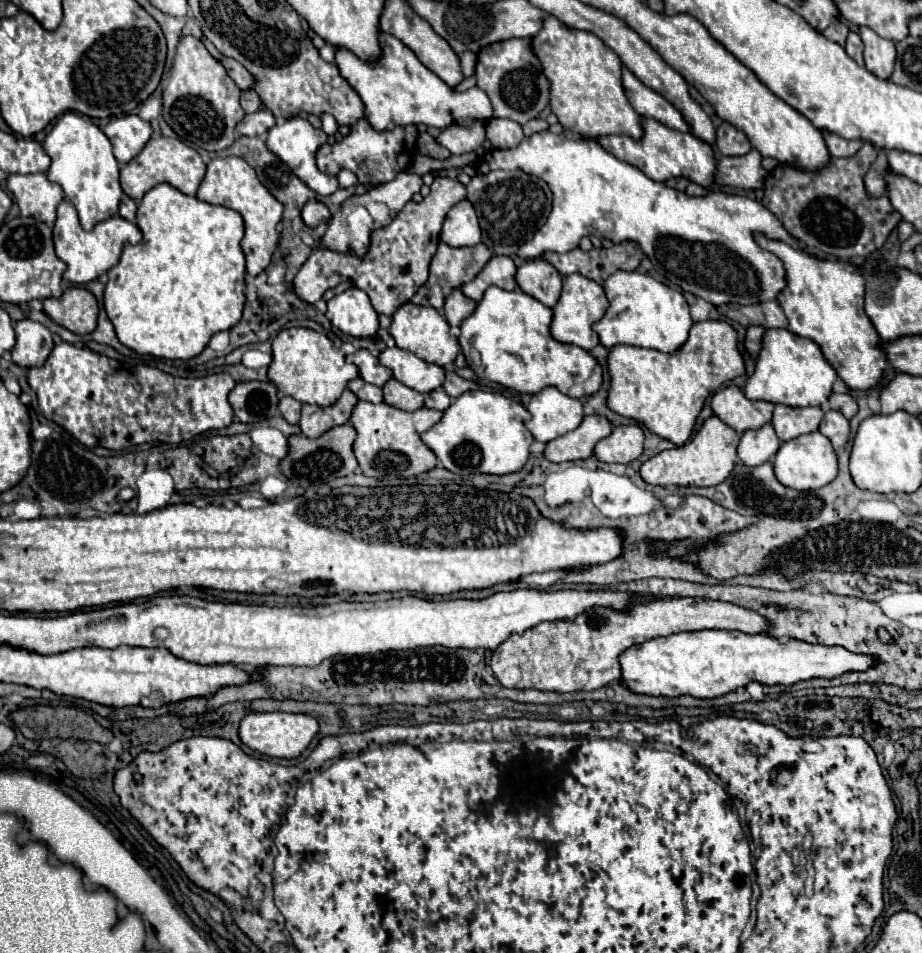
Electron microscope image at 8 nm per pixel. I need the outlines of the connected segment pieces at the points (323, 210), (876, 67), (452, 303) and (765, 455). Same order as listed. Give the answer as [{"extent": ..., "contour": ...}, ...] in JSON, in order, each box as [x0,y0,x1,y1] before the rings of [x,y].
[{"extent":[303,200,331,228],"contour":[[[309,200],[303,206],[303,220],[305,220],[305,224],[309,228],[315,228],[317,224],[321,224],[321,222],[325,222],[329,218],[331,218],[329,208],[323,202],[319,202],[319,200]]]},{"extent":[857,26,895,80],"contour":[[[861,26],[857,34],[865,44],[865,68],[877,78],[889,80],[895,66],[895,44],[865,26]]]},{"extent":[445,290,477,328],"contour":[[[453,290],[447,300],[445,300],[445,316],[447,316],[447,322],[457,328],[461,326],[461,322],[471,316],[477,308],[477,302],[473,302],[471,298],[463,296],[461,290]]]},{"extent":[737,424,781,466],"contour":[[[765,424],[759,430],[747,430],[741,436],[737,456],[747,466],[759,466],[763,462],[769,462],[775,458],[777,450],[781,446],[781,440],[777,438],[771,424]]]}]

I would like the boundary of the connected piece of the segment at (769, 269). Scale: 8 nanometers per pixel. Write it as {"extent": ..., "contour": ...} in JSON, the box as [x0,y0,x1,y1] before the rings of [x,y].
{"extent":[477,130,803,306],"contour":[[[549,130],[537,132],[529,138],[523,138],[523,142],[517,148],[507,148],[499,150],[493,148],[485,152],[477,164],[477,174],[487,174],[489,170],[517,170],[521,168],[527,174],[539,176],[545,180],[553,192],[553,208],[551,214],[539,232],[535,232],[533,240],[523,244],[519,248],[517,256],[521,260],[537,258],[543,256],[545,252],[569,252],[579,246],[579,240],[583,236],[603,236],[609,238],[611,242],[623,242],[623,240],[635,240],[647,254],[647,258],[653,262],[655,270],[665,274],[667,280],[675,286],[679,286],[685,292],[691,292],[713,306],[721,304],[739,304],[739,306],[749,306],[749,304],[761,304],[769,300],[777,300],[779,292],[787,286],[785,278],[785,268],[783,262],[759,248],[755,242],[755,234],[763,234],[769,240],[781,240],[787,242],[789,246],[795,246],[797,250],[803,250],[801,242],[791,236],[767,208],[763,208],[761,202],[755,202],[745,196],[731,196],[721,190],[709,192],[707,196],[695,198],[687,196],[685,192],[667,188],[665,184],[659,184],[651,178],[647,178],[639,168],[615,158],[609,154],[599,142],[593,140],[567,140],[563,134],[555,136]]]}

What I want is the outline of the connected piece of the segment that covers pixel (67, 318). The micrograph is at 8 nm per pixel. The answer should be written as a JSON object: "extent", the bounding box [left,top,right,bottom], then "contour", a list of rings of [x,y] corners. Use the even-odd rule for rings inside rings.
{"extent":[43,286,97,334],"contour":[[[79,286],[67,288],[61,298],[43,300],[43,310],[57,324],[65,326],[75,334],[91,334],[97,328],[97,298],[89,290]]]}

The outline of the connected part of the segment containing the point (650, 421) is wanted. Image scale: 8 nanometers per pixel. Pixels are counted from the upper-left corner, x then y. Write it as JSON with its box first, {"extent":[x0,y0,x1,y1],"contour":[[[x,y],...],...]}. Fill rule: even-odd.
{"extent":[607,320,745,446],"contour":[[[705,320],[693,324],[689,340],[673,354],[623,344],[615,346],[609,354],[609,372],[611,388],[607,406],[681,446],[691,438],[707,398],[725,382],[745,374],[745,360],[739,350],[737,330],[725,320]]]}

